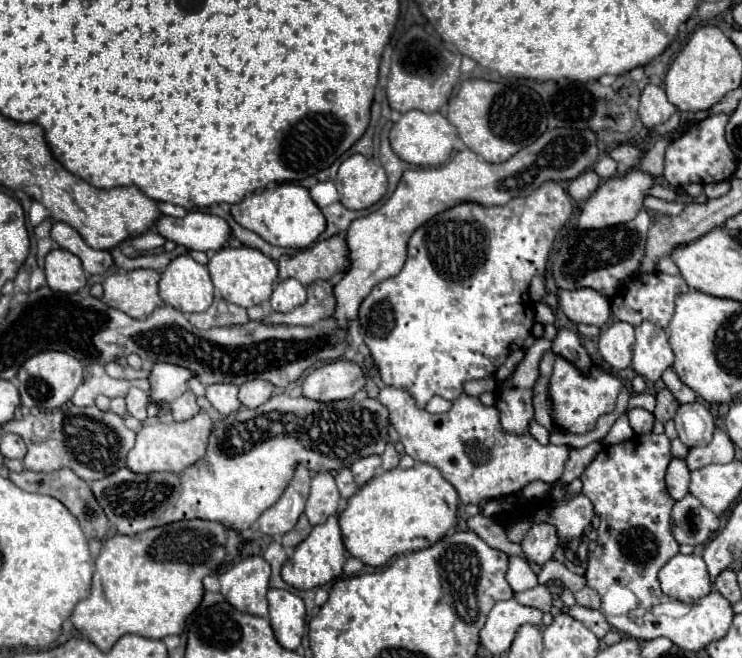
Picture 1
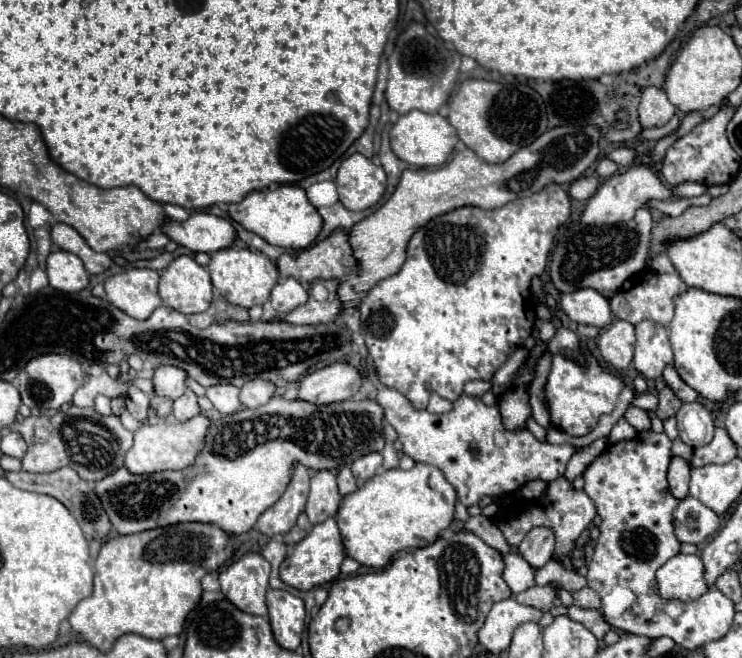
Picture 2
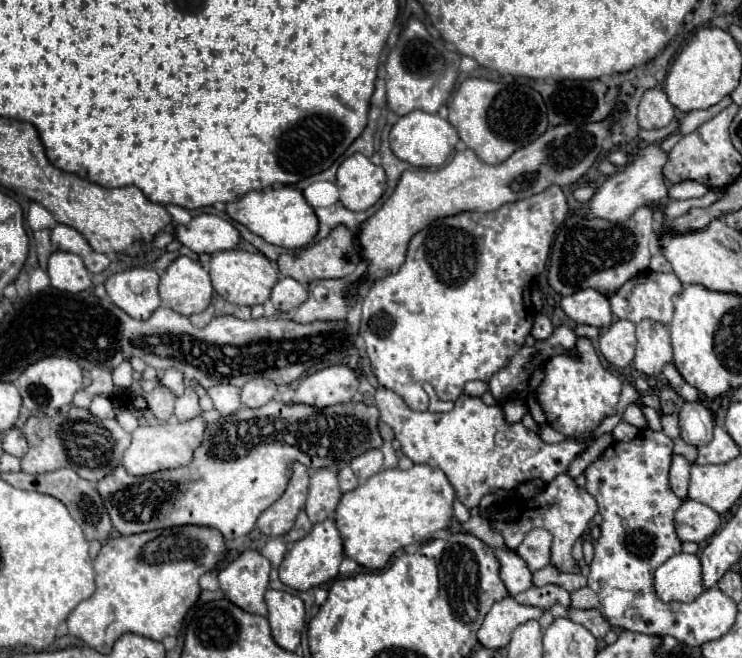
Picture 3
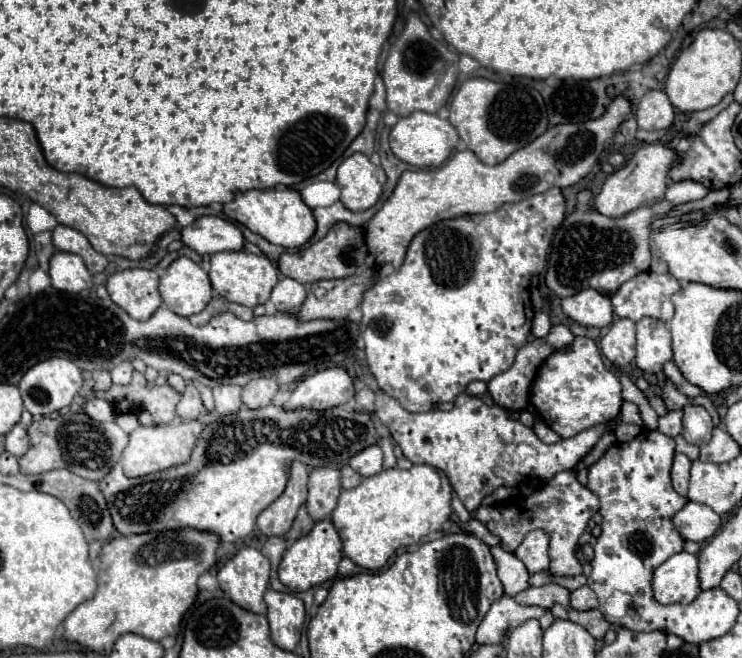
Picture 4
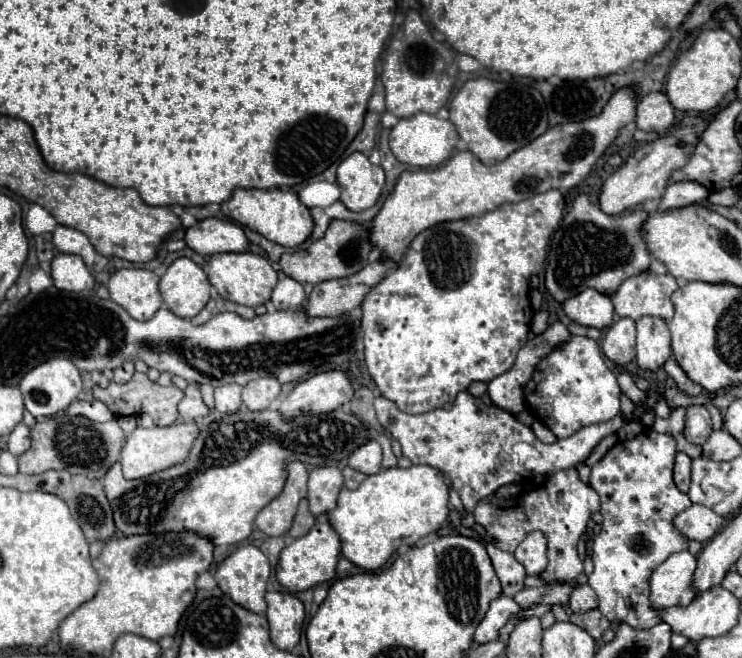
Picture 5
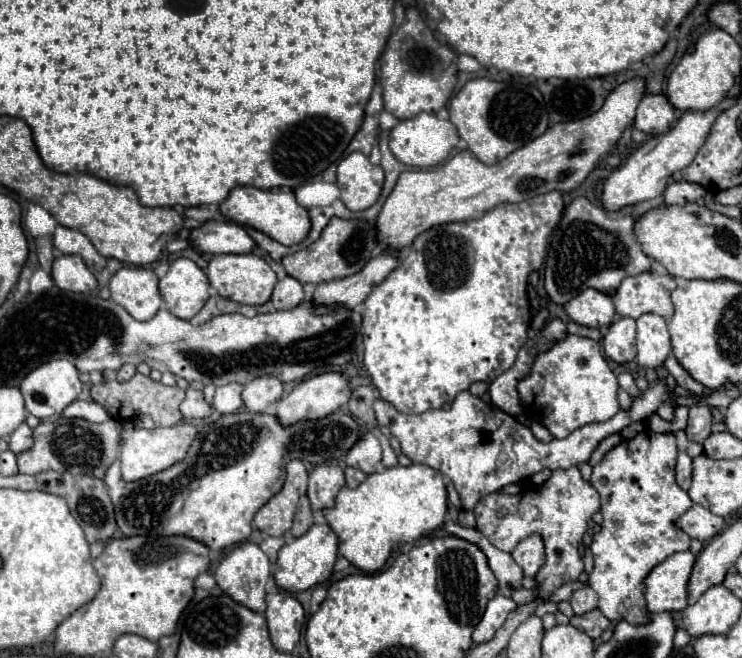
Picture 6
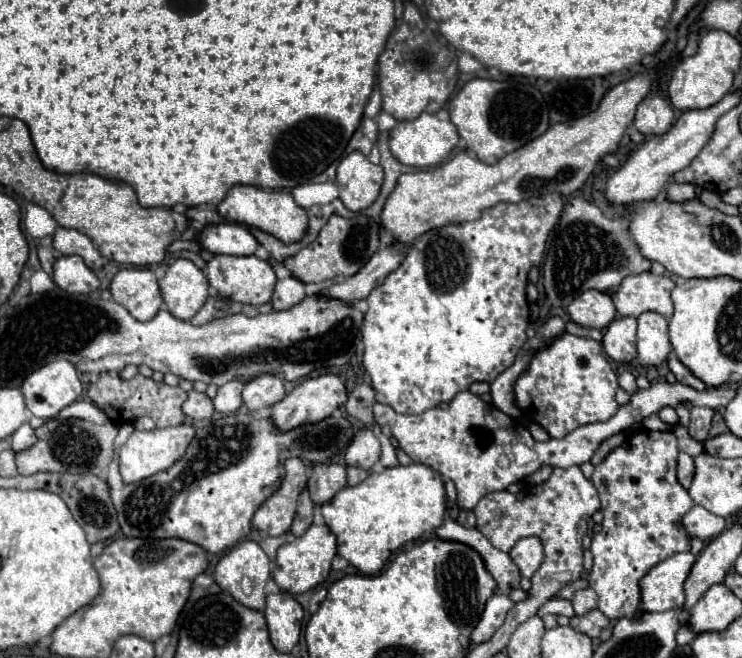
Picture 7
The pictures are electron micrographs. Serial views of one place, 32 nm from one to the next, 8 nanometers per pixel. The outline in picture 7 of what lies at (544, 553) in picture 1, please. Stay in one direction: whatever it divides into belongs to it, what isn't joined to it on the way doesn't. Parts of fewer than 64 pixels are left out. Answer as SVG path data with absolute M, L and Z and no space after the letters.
M528 536L522 538L512 550L510 550L510 558L514 560L514 564L520 568L522 576L532 578L534 572L540 568L542 560L544 560L544 548L538 536Z

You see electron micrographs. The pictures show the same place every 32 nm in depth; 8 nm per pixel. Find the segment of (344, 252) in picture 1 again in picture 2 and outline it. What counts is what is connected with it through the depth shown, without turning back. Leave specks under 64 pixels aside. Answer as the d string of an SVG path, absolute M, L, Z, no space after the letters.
M336 230L332 236L326 240L316 242L314 246L306 250L298 250L294 254L282 254L276 262L278 272L282 278L296 278L300 284L308 286L312 280L328 280L328 278L346 278L352 274L356 268L356 260L352 256L350 244L348 244L348 234L344 230Z

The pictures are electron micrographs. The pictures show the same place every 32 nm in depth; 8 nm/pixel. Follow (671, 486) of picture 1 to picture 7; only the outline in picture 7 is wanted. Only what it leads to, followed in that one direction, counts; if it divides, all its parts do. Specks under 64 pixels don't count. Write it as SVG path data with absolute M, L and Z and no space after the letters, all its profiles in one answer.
M680 452L680 456L678 456L678 482L680 482L680 486L690 488L692 476L694 476L694 460L686 452Z

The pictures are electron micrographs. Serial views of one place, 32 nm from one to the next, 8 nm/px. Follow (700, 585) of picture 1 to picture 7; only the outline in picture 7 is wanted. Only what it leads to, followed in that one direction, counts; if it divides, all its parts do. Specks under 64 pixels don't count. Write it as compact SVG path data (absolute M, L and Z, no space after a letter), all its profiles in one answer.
M680 552L660 564L656 564L642 580L642 604L644 612L664 612L672 608L684 608L684 580L694 564L694 554Z

